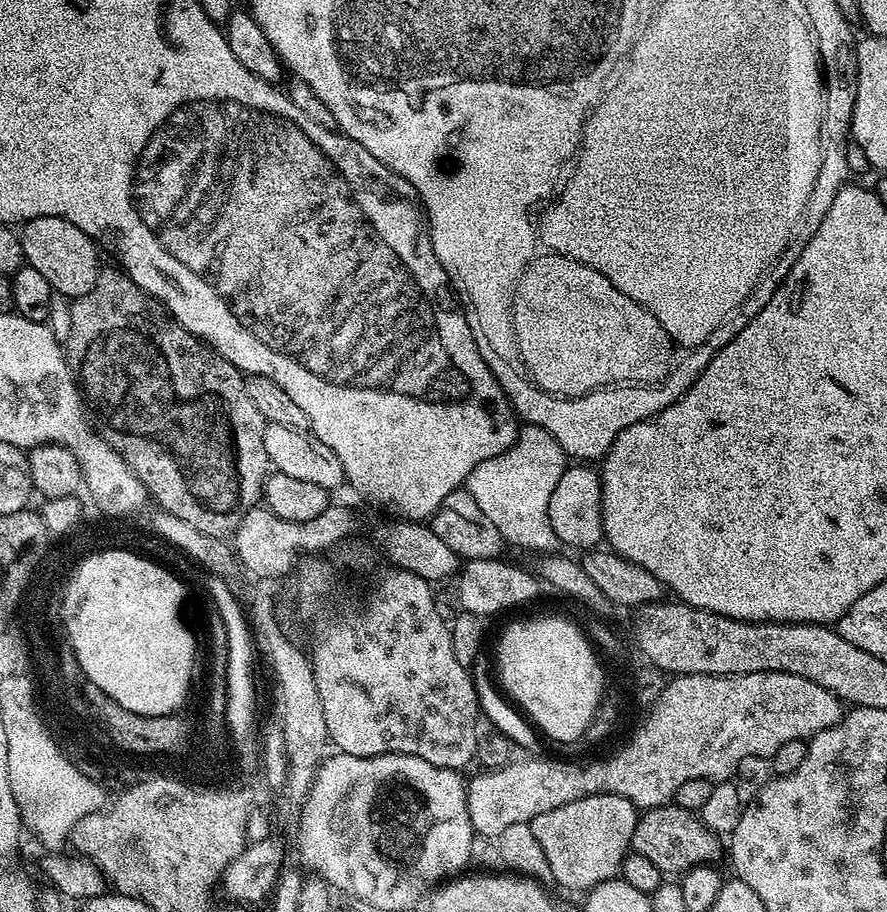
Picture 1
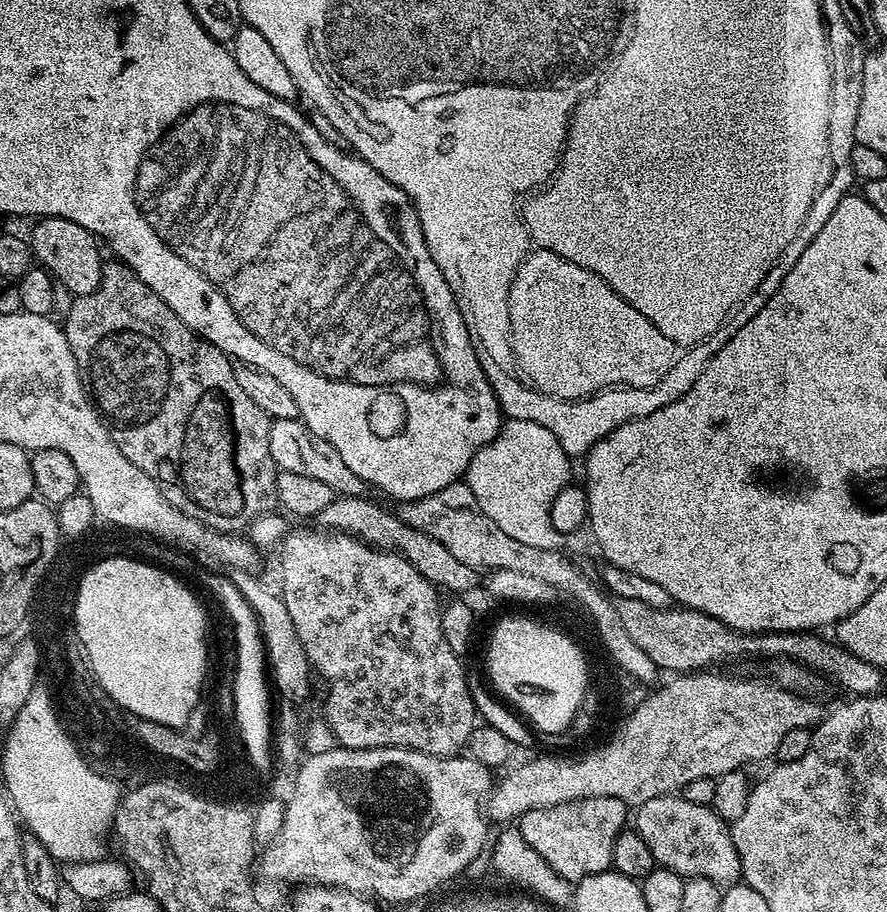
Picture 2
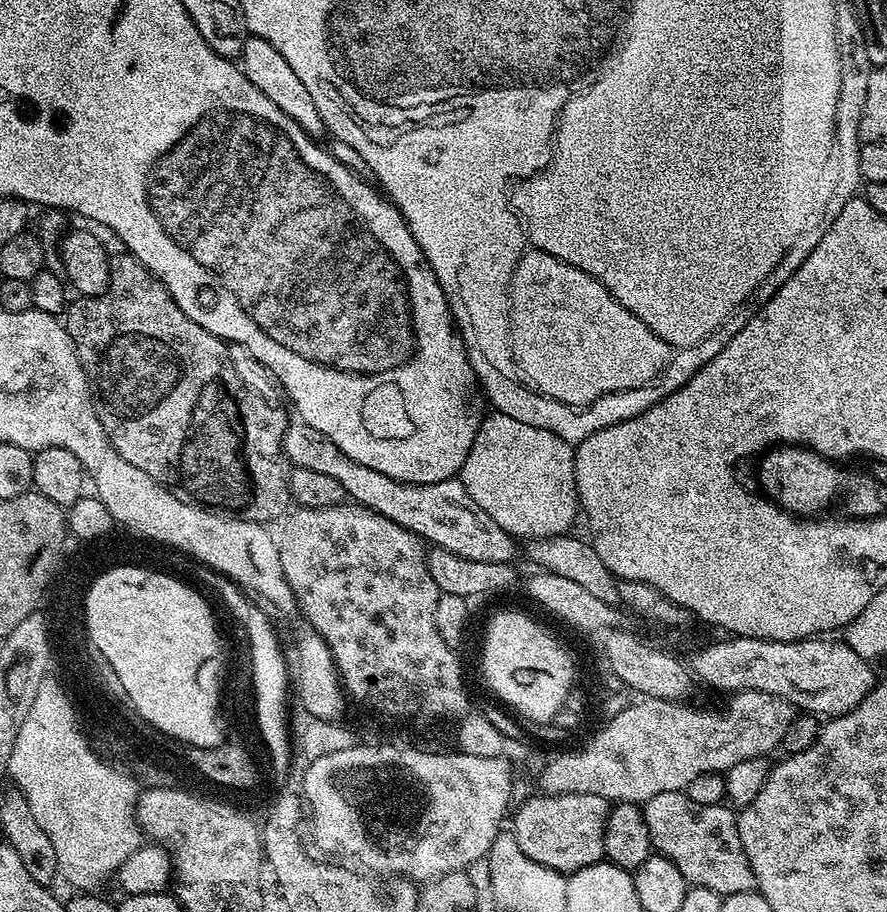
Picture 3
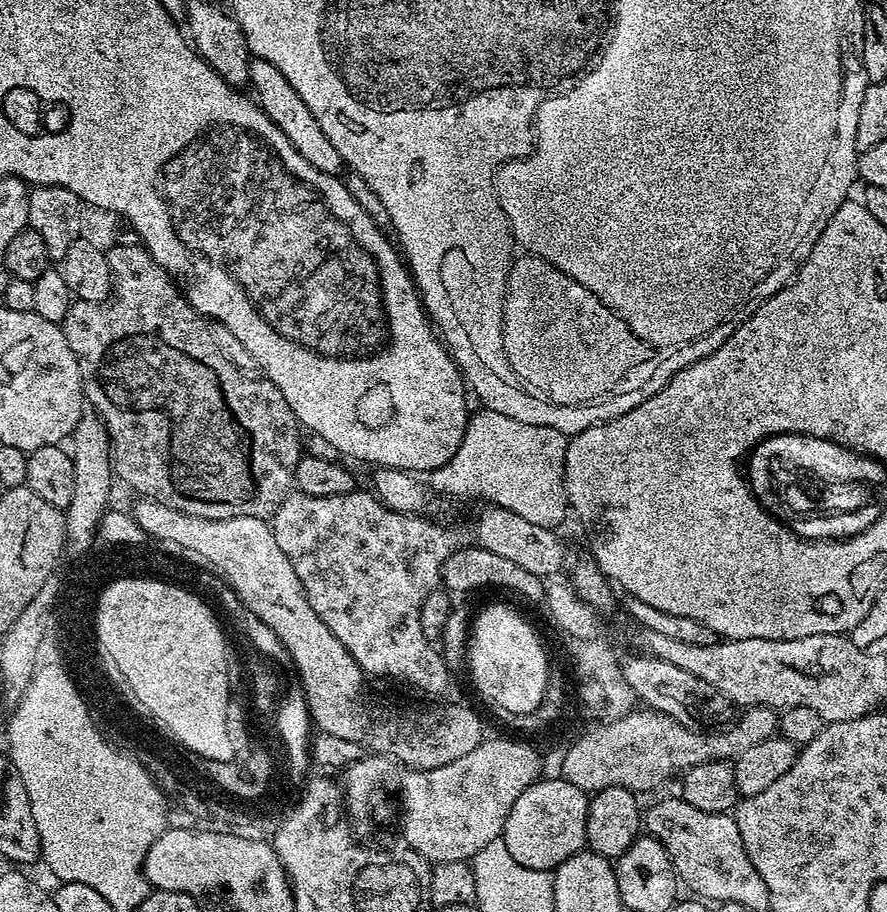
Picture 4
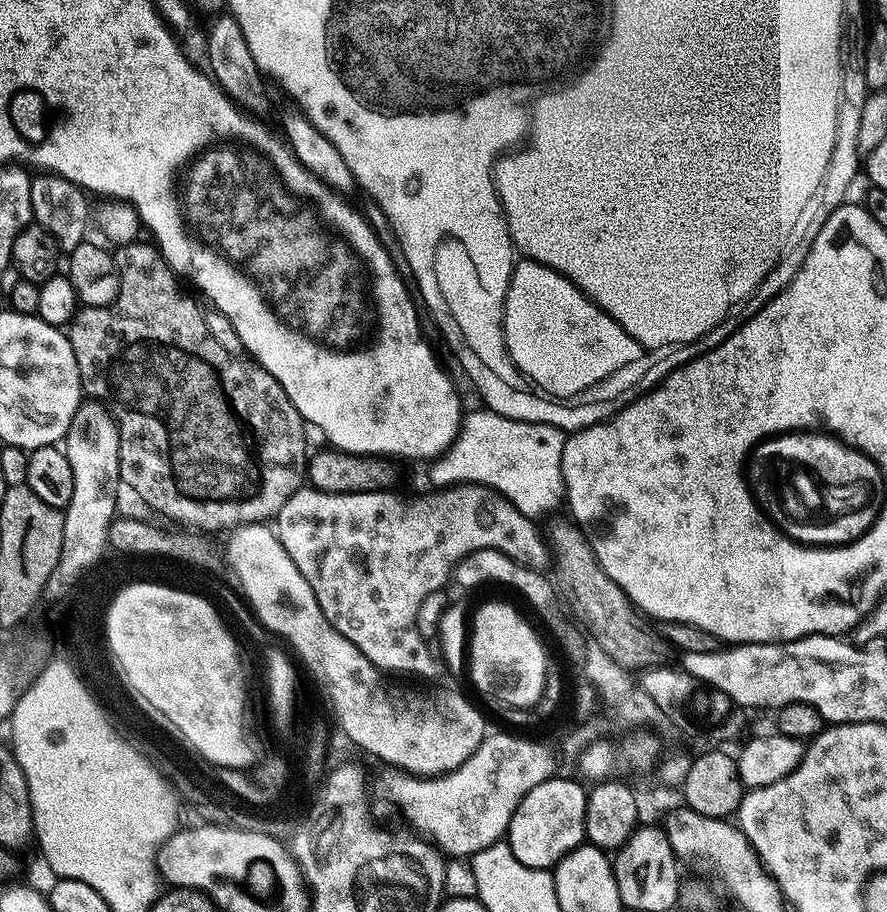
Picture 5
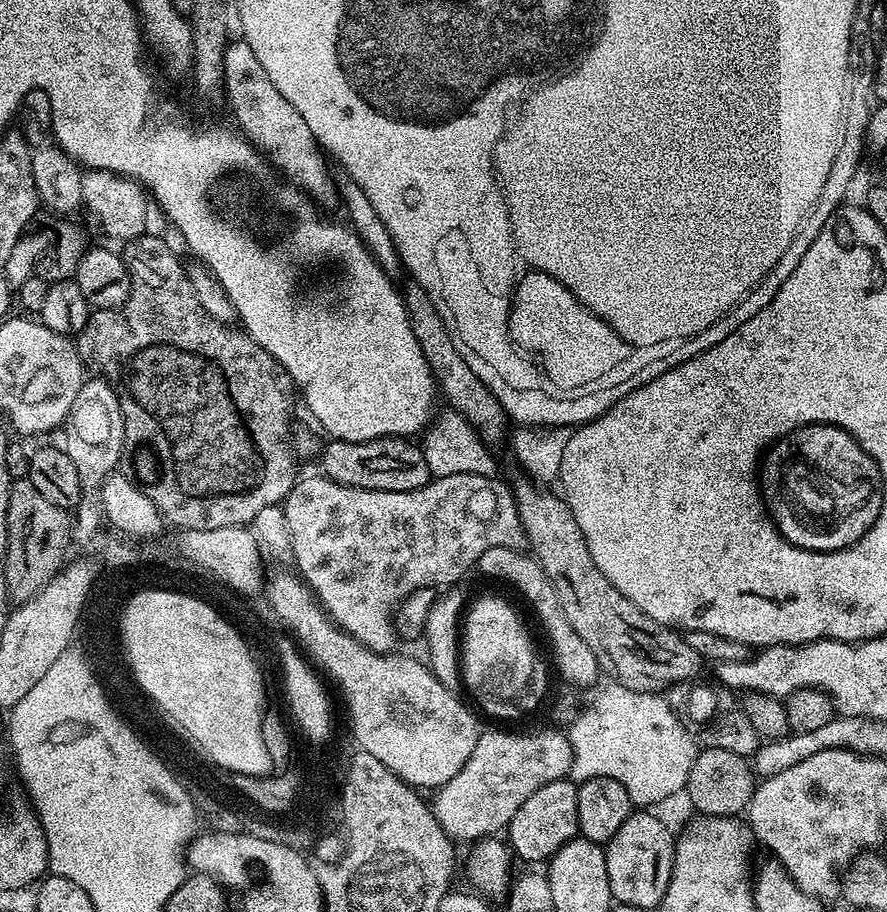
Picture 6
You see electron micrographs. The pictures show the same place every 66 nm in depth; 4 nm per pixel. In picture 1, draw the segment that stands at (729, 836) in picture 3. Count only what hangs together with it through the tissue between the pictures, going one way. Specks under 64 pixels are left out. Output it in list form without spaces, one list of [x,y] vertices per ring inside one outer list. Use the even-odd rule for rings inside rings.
[[[669,802],[657,808],[647,809],[637,819],[634,826],[634,838],[631,851],[642,854],[642,858],[650,858],[657,862],[668,864],[684,864],[685,869],[699,864],[715,865],[716,859],[722,856],[721,837],[711,832],[704,825],[697,813],[680,808],[674,802]]]

